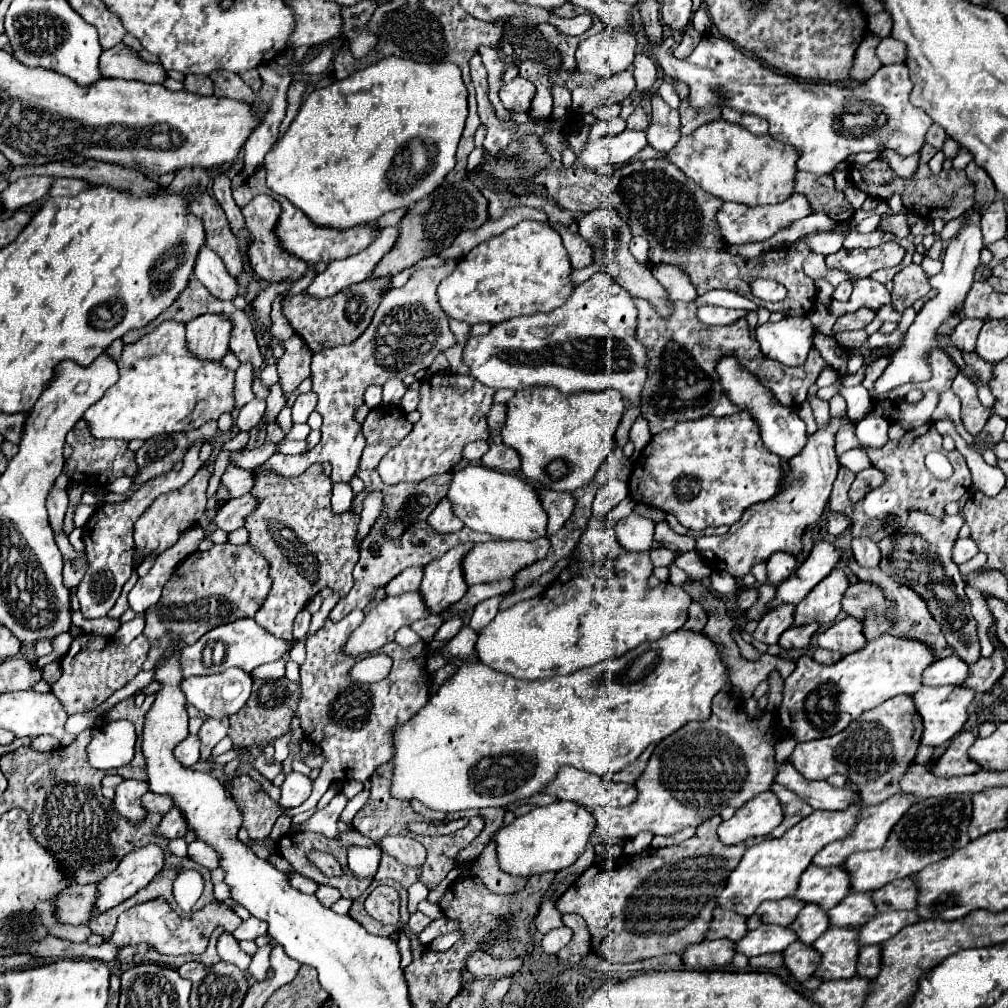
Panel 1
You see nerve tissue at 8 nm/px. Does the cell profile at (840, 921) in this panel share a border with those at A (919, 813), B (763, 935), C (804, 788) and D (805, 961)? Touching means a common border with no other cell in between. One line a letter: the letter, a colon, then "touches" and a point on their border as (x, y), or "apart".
A: touches (861, 891)
B: apart
C: apart
D: apart

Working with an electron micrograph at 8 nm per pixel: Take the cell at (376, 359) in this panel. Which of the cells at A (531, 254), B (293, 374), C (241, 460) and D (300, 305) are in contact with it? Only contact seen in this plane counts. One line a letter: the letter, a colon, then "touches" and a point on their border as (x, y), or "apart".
A: touches (438, 286)
B: touches (310, 364)
C: touches (262, 462)
D: touches (358, 336)

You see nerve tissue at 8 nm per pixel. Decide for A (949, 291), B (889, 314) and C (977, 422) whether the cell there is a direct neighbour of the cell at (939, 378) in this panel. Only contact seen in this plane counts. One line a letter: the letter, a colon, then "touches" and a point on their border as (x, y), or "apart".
A: touches (928, 364)
B: apart
C: touches (952, 380)

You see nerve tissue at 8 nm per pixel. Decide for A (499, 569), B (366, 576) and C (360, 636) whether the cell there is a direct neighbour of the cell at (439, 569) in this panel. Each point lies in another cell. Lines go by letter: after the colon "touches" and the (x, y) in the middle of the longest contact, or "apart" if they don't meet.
A: touches (462, 568)
B: touches (447, 551)
C: touches (423, 603)

